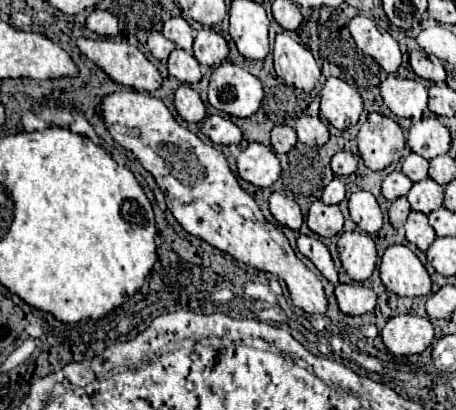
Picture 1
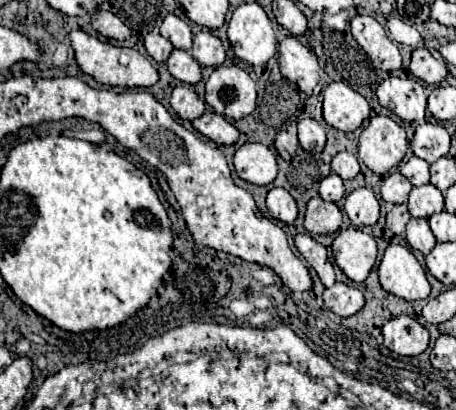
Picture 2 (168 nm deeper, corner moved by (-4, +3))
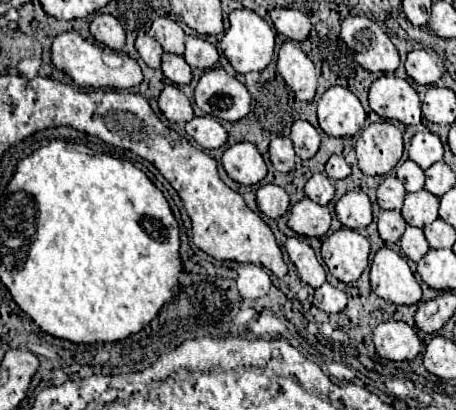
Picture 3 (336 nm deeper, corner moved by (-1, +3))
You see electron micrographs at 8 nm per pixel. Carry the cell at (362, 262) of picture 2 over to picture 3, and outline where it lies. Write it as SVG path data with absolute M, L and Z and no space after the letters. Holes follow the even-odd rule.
M341 228L327 236L321 248L321 258L337 280L351 284L359 280L367 268L369 252L371 246L365 236L361 236L357 230Z

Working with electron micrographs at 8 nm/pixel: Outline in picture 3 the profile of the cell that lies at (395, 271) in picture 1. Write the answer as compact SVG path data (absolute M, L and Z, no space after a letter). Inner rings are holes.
M381 248L371 264L371 288L391 304L417 304L421 286L405 258L391 248Z

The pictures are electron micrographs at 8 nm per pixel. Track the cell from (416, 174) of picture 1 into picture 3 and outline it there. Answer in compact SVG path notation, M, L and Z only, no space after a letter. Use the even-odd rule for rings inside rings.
M407 160L403 162L399 168L397 168L397 178L405 184L405 190L407 192L417 192L423 188L425 184L425 172L413 162L413 160Z

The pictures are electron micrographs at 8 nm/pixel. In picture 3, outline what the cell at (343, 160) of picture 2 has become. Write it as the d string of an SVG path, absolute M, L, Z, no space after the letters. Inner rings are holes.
M331 156L325 166L325 174L333 180L343 180L351 174L351 166L345 162L343 156Z

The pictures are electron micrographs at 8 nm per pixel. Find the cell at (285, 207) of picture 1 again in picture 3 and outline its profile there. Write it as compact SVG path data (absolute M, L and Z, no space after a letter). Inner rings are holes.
M265 184L257 190L257 206L267 218L281 218L289 210L289 194L275 184Z

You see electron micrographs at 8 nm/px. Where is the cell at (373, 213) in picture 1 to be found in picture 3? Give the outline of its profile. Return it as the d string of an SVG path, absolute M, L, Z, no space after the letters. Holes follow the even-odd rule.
M347 192L337 200L335 214L339 222L347 228L353 228L353 230L365 228L373 220L371 200L365 192Z

